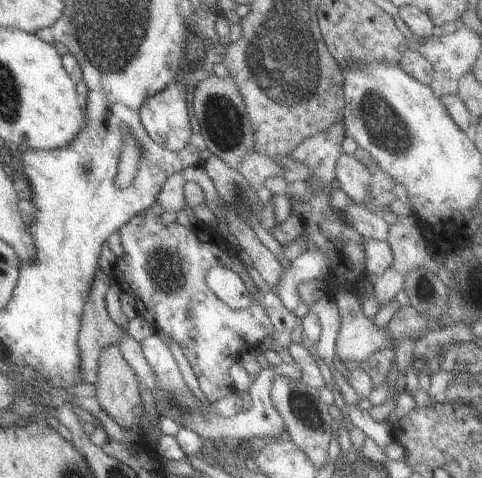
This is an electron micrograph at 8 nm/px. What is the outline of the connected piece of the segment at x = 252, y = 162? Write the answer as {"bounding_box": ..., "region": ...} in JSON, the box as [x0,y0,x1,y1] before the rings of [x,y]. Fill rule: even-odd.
{"bounding_box":[235,151,284,189],"region":[[[252,151],[241,158],[238,167],[235,167],[235,169],[240,173],[247,185],[257,189],[268,184],[266,182],[268,177],[276,175],[283,177],[284,175],[284,169],[281,165],[265,155],[258,155],[258,153]]]}

